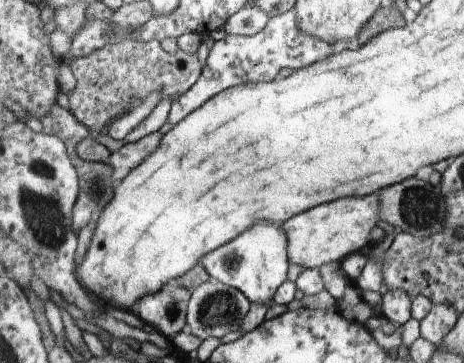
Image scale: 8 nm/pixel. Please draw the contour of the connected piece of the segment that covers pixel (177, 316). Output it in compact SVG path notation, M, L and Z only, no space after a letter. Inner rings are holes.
M173 279L161 291L141 297L136 312L140 318L171 340L188 325L192 290Z

